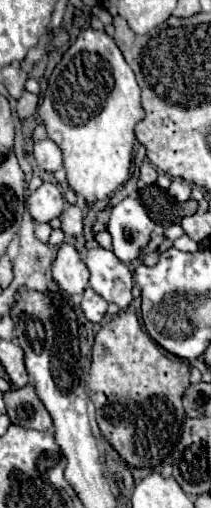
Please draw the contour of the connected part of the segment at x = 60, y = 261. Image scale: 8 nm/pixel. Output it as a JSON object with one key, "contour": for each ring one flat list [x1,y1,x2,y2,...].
{"contour":[[61,244,57,258,53,262,53,280,69,296,79,298,83,294,89,282,89,270,71,244]]}

